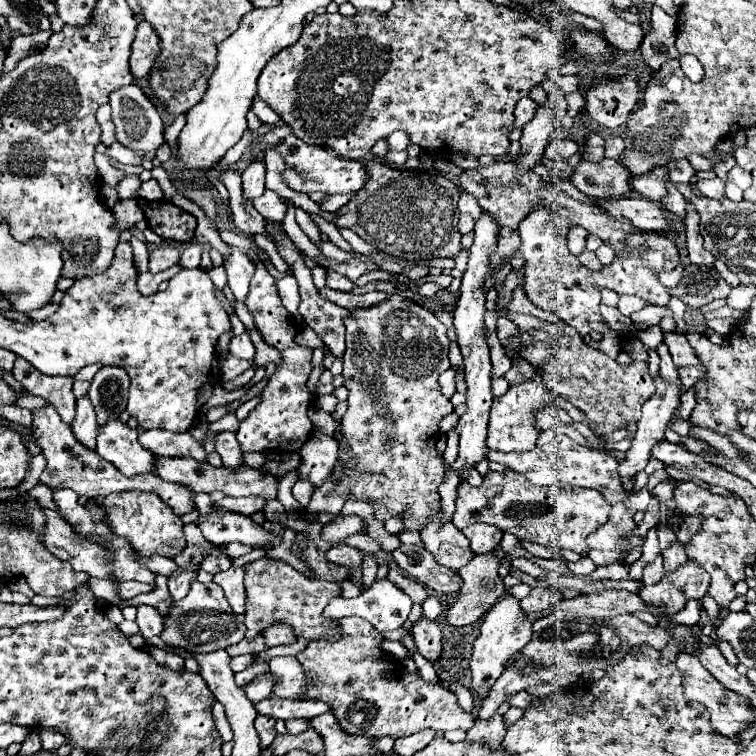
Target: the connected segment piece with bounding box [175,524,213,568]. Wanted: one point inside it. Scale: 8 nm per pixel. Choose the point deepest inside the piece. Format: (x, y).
(196, 549)

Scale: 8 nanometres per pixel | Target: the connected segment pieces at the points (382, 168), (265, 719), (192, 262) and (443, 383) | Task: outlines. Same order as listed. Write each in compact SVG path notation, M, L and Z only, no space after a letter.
M365 162L367 182L331 220L335 228L349 228L371 246L407 260L455 258L461 250L457 228L459 186L435 170L399 170L389 164Z
M257 716L255 728L257 728L257 734L261 738L261 748L263 750L269 748L271 742L275 740L275 736L277 736L277 732L275 732L275 718L271 718L271 716Z
M189 244L183 254L181 254L181 260L179 260L179 268L199 268L199 262L201 262L201 252L203 252L203 246L201 244Z
M449 368L439 376L439 386L441 386L441 394L445 398L451 398L455 394L455 370Z

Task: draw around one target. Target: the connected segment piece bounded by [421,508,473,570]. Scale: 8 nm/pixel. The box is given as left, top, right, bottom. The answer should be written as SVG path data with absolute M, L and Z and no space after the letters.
M441 508L435 512L433 520L421 528L421 540L425 542L425 548L437 558L437 562L453 570L465 566L467 560L473 558L469 540L461 530L455 528L455 524L443 520Z

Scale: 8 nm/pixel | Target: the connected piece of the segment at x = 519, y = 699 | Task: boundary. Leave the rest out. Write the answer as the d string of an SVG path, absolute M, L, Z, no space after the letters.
M515 694L515 696L511 696L507 702L509 702L511 706L521 708L521 710L527 710L527 708L533 706L533 700L535 700L535 696L531 696L531 694Z

